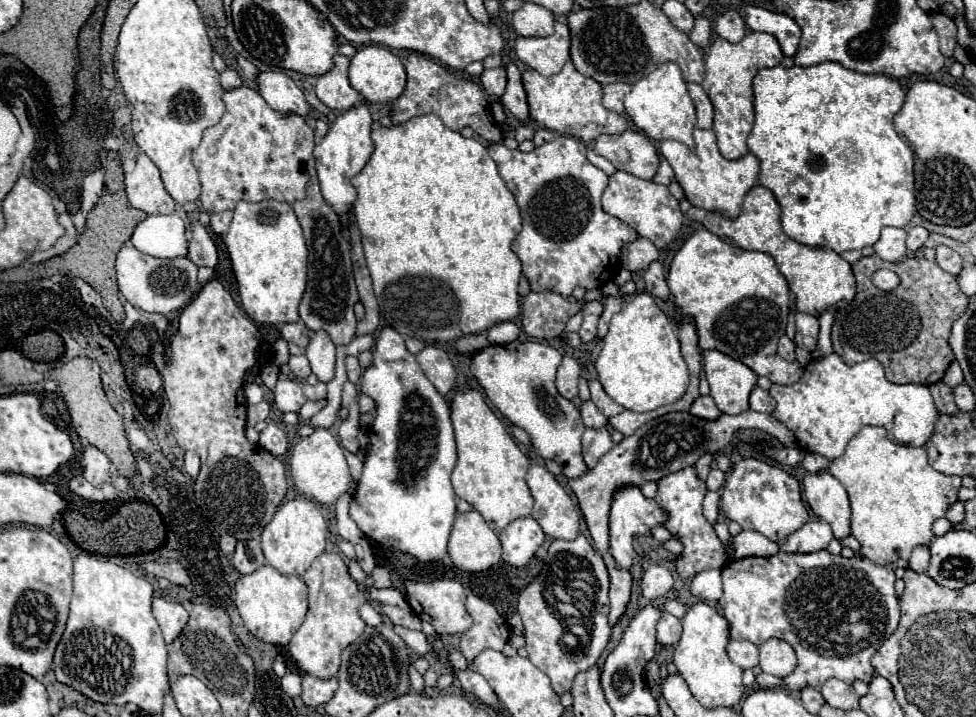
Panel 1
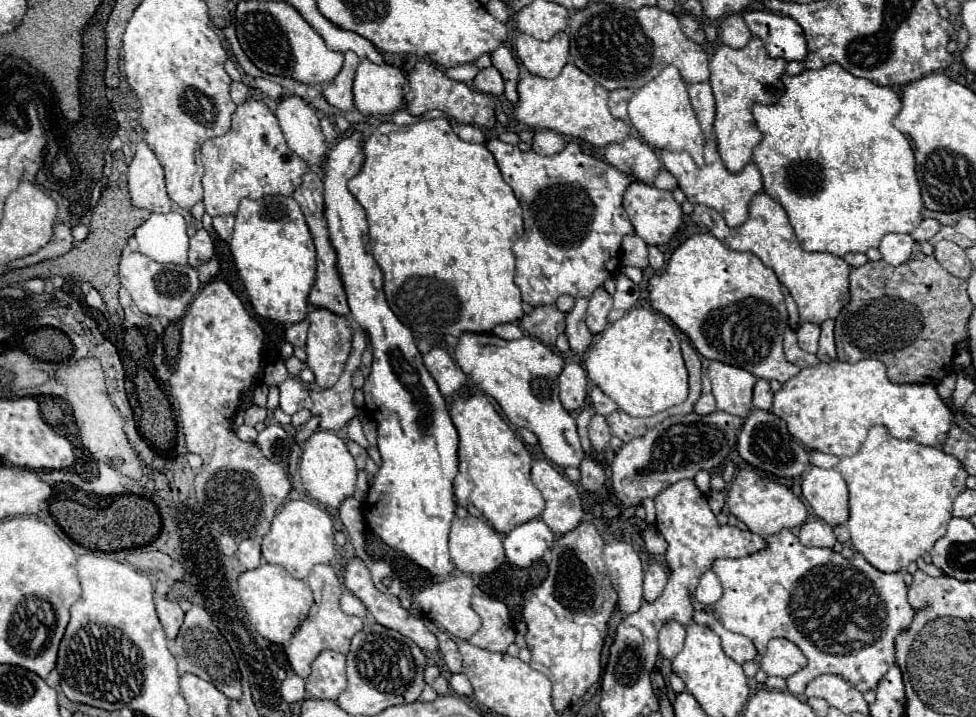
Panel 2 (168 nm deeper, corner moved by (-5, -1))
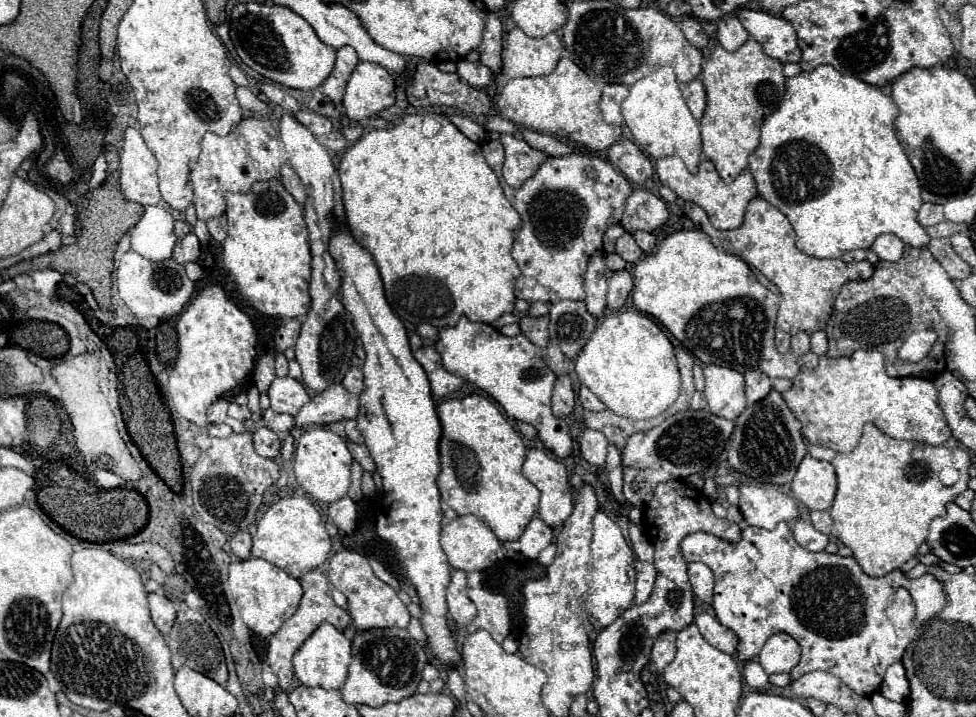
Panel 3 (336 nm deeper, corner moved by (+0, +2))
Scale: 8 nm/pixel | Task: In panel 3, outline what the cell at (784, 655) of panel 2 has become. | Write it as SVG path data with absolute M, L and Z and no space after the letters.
M774 633L762 647L758 659L768 675L788 673L800 661L800 645L788 633Z

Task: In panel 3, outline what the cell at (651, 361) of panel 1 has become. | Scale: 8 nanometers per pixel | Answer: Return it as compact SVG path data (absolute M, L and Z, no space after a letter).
M640 311L604 315L576 357L576 375L608 409L628 419L652 419L680 395L675 348L664 329Z

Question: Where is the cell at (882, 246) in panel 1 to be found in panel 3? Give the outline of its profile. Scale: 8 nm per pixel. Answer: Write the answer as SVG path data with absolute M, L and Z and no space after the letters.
M880 235L872 243L872 251L882 259L882 261L898 261L904 257L904 243L896 235Z

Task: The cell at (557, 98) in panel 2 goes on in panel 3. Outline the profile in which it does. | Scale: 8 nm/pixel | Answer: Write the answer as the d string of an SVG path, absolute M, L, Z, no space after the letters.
M562 57L556 65L556 69L550 75L542 75L542 77L516 77L512 81L508 81L508 85L504 87L504 91L500 93L496 105L498 111L504 119L534 129L534 131L542 131L542 133L552 133L562 140L576 141L588 149L600 151L600 149L608 149L612 143L616 143L620 139L622 129L618 125L608 125L602 119L602 111L598 107L600 103L600 87L572 61Z

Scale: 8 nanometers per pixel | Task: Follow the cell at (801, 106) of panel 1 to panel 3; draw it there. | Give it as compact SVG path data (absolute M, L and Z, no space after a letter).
M820 65L814 71L804 71L804 73L800 73L800 75L786 81L786 93L784 93L784 99L782 99L780 107L770 117L766 117L764 123L762 123L760 145L758 145L756 151L752 151L748 169L756 179L758 195L762 199L766 199L768 203L772 203L774 207L778 207L788 217L788 221L792 223L792 227L796 231L796 247L802 253L812 255L812 257L820 257L820 259L824 259L824 257L840 257L844 251L850 251L850 249L870 249L874 239L878 235L882 235L882 233L894 233L910 247L926 247L930 243L928 233L916 221L916 213L918 213L918 209L922 205L920 183L916 179L914 167L910 165L900 141L896 139L896 131L894 131L896 115L898 115L898 107L896 107L894 99L890 95L882 93L880 87L868 85L868 83L856 79L856 77L850 77L850 75L842 75L832 65Z

